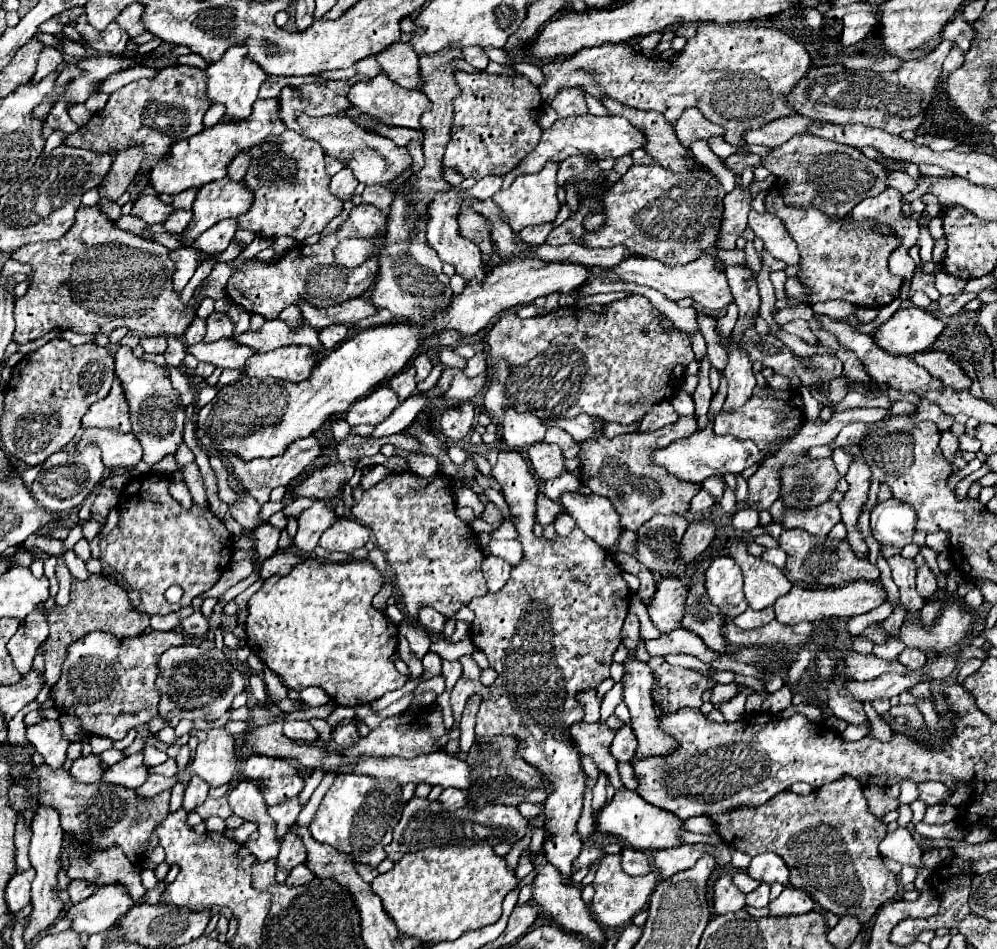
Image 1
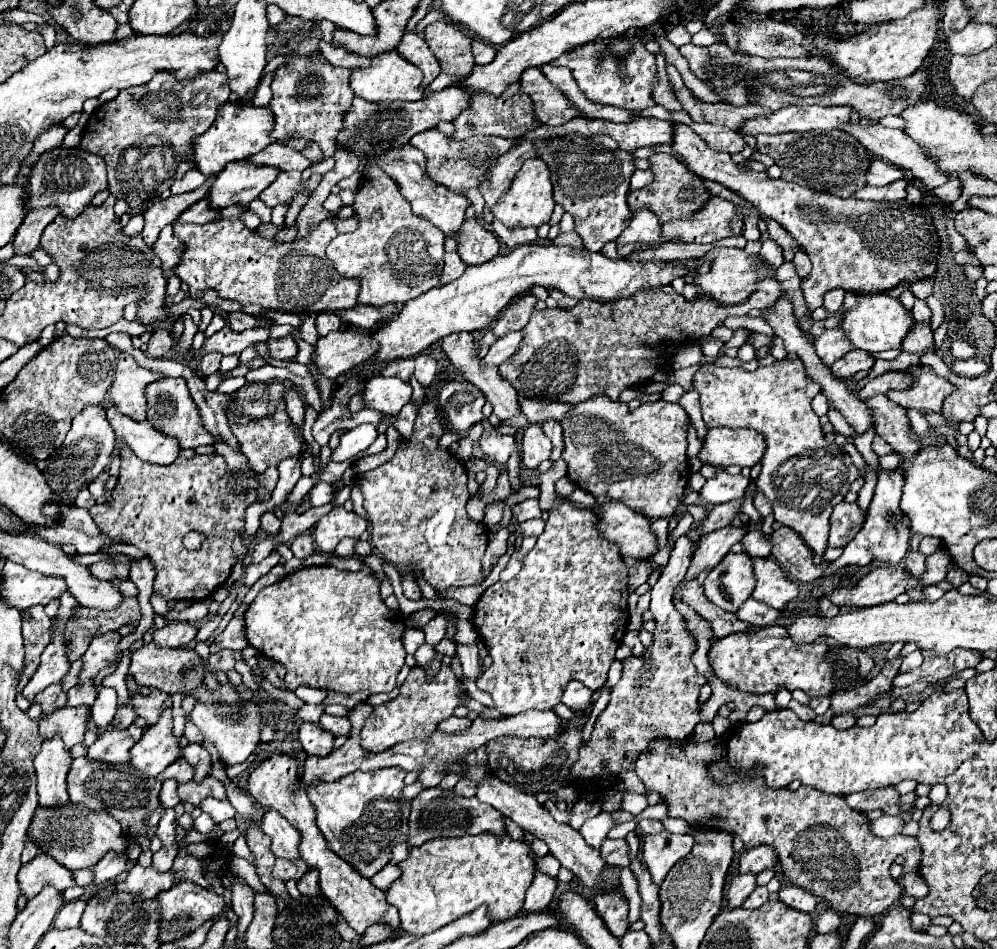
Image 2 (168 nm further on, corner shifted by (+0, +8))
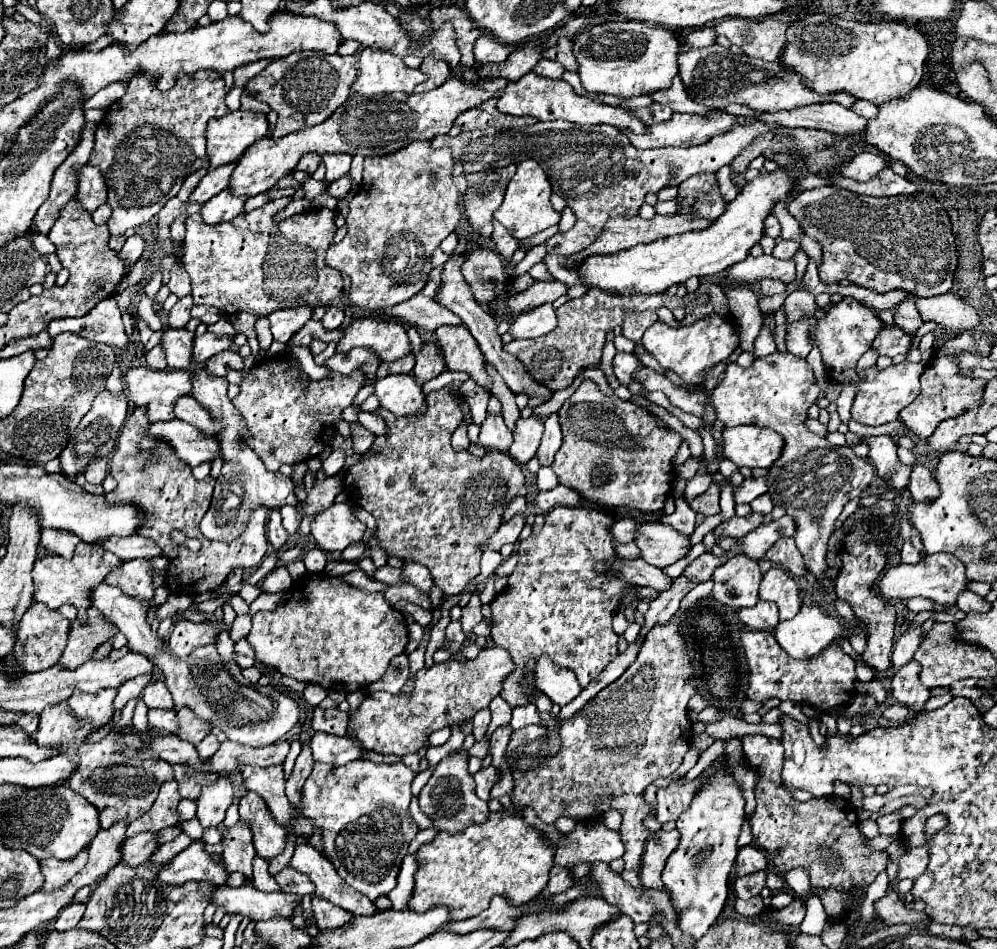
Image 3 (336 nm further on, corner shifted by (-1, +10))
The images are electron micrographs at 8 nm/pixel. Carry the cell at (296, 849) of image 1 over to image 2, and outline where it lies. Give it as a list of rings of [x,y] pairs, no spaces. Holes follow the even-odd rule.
[[[277,860],[275,862],[275,868],[273,868],[273,876],[287,882],[287,880],[295,880],[299,882],[303,878],[303,874],[307,872],[307,864],[305,860],[295,860],[295,862],[289,862],[289,860]]]

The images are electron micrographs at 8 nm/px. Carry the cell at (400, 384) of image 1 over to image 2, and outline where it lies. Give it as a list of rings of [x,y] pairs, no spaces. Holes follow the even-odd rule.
[[[405,358],[405,360],[393,360],[387,366],[383,366],[381,376],[397,376],[405,382],[409,382],[409,376],[413,374],[415,368],[415,360],[413,358]]]

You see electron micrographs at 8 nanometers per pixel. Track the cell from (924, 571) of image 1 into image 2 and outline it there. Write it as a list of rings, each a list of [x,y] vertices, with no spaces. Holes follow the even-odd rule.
[[[907,552],[905,560],[903,560],[905,568],[913,574],[913,576],[921,576],[923,570],[925,570],[925,556],[921,552]]]

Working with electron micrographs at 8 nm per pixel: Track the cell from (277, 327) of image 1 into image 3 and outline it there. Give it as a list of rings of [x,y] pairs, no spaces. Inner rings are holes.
[[[206,332],[204,336],[196,336],[194,338],[194,362],[206,362],[210,356],[222,352],[222,350],[230,350],[230,346],[234,344],[232,336],[220,336],[220,334],[212,334]]]

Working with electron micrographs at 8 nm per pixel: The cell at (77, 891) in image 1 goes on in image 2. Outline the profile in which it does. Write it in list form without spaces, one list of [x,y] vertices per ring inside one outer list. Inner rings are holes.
[[[107,852],[103,856],[103,860],[99,860],[95,866],[93,866],[93,874],[95,874],[95,884],[105,884],[105,882],[111,882],[113,878],[117,878],[125,866],[127,866],[129,858],[127,858],[127,852],[123,854],[117,854],[117,852]]]

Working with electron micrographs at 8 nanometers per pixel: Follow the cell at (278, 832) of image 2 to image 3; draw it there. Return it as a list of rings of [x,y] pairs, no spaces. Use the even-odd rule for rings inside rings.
[[[298,842],[298,846],[294,846],[294,858],[290,860],[290,866],[306,874],[314,882],[316,896],[330,900],[332,904],[348,910],[354,916],[370,916],[376,912],[374,904],[366,896],[358,894],[352,886],[342,882],[332,862],[326,860],[308,842]]]

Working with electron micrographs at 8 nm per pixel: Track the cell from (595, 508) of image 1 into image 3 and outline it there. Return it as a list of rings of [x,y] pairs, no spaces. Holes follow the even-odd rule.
[[[642,520],[636,528],[636,546],[640,548],[640,556],[658,568],[666,568],[688,554],[690,544],[688,536],[678,534],[674,528],[662,522]]]

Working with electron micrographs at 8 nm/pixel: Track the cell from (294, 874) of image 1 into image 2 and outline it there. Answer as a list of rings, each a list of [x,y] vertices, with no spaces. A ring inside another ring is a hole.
[[[309,870],[303,880],[299,880],[299,890],[303,896],[315,898],[315,896],[323,896],[321,888],[319,888],[319,872],[317,870]]]

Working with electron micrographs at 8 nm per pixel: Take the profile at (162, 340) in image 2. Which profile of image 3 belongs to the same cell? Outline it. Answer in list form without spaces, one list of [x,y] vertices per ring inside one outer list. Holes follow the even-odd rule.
[[[162,344],[154,346],[152,350],[148,350],[148,354],[146,354],[146,364],[148,364],[150,368],[154,368],[154,370],[166,370],[166,368],[168,368],[168,366],[166,366],[166,352],[164,352]]]

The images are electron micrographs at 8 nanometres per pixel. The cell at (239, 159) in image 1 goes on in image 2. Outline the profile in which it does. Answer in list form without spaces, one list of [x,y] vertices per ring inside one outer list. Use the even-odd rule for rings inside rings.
[[[277,142],[269,144],[267,148],[263,148],[257,156],[251,156],[249,160],[255,164],[269,164],[281,170],[299,170],[299,172],[311,166],[309,158],[305,158],[301,152],[293,148],[285,148],[283,144],[277,144]]]

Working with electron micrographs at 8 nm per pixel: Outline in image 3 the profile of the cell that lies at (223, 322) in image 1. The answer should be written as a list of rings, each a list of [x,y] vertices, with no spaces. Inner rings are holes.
[[[298,306],[294,310],[274,310],[274,314],[268,316],[274,340],[286,344],[292,338],[292,334],[296,334],[310,318],[312,318],[310,306]]]

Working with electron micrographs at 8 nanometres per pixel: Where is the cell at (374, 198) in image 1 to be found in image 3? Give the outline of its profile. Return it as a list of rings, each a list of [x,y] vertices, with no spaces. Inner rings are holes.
[[[412,142],[394,154],[364,160],[364,180],[356,196],[350,200],[350,214],[346,216],[348,234],[326,252],[328,266],[346,274],[352,282],[348,294],[352,304],[366,310],[392,308],[422,292],[432,270],[432,252],[450,232],[456,230],[462,218],[460,192],[452,182],[452,166],[452,152],[448,148],[432,150],[430,142]],[[430,174],[436,174],[436,182],[432,186]]]

